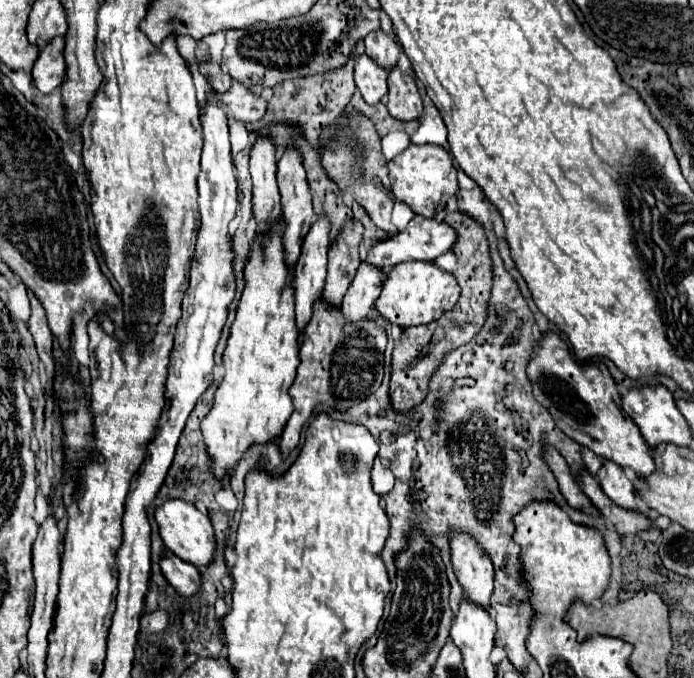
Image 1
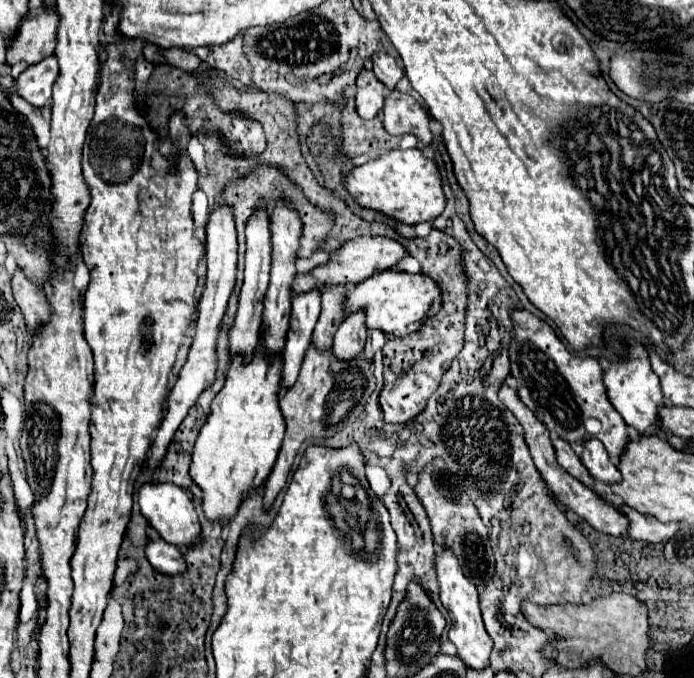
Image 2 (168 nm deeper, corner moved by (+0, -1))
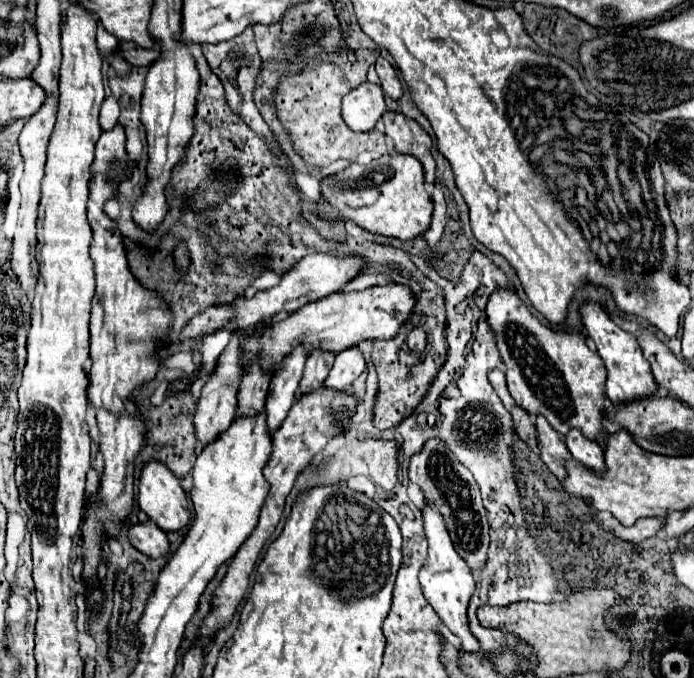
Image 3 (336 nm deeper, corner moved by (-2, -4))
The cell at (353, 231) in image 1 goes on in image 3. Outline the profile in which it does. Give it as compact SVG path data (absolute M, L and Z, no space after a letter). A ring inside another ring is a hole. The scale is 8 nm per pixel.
M312 352L306 360L306 368L304 368L304 376L300 380L298 394L304 396L308 392L314 392L314 390L322 388L332 364L334 364L334 354L330 354L330 352Z

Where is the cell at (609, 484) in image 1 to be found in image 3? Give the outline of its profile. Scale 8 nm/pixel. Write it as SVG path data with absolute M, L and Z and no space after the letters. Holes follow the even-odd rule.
M570 430L566 434L566 446L574 460L578 460L584 466L598 470L598 472L604 470L604 450L594 440L582 436L582 432Z

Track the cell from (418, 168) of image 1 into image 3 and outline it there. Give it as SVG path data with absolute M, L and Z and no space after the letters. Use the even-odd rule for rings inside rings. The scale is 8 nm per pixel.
M384 154L378 160L372 160L364 166L350 164L338 174L322 178L320 192L328 206L318 204L314 212L318 218L328 222L350 220L372 234L398 240L412 240L418 234L422 234L428 228L434 210L434 204L426 194L422 164L418 164L414 156L406 154Z

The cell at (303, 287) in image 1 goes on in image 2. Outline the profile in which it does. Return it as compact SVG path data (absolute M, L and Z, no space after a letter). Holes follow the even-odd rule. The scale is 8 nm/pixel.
M320 287L292 297L292 319L284 347L284 389L288 389L302 367L304 353L312 341L312 329L320 317Z

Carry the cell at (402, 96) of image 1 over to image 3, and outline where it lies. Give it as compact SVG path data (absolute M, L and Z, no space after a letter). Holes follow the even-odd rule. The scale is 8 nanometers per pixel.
M384 112L384 132L388 138L392 138L396 152L400 154L410 154L418 158L424 166L424 176L428 184L434 184L434 170L436 162L430 154L432 140L430 136L420 128L418 122L408 120L400 112Z

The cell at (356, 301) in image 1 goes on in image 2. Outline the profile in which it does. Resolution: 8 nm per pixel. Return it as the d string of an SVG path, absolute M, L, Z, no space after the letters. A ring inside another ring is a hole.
M356 311L346 315L346 319L340 323L336 335L334 335L334 353L340 359L348 359L358 355L364 349L366 343L366 319L364 311Z

